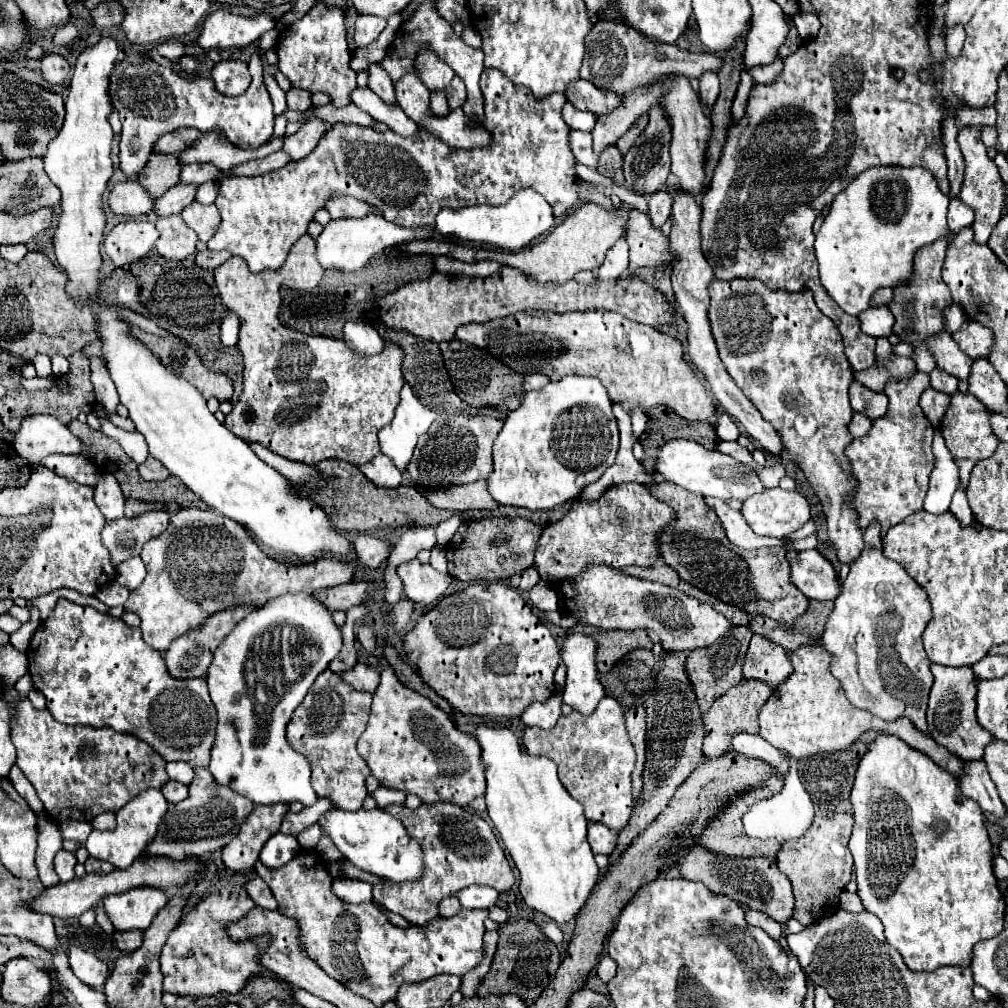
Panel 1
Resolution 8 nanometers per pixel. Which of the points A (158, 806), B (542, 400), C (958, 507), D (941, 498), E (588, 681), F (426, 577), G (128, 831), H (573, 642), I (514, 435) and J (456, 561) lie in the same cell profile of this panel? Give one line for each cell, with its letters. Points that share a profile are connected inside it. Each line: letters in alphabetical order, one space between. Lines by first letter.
A G
B I
C
D
E H
F
J

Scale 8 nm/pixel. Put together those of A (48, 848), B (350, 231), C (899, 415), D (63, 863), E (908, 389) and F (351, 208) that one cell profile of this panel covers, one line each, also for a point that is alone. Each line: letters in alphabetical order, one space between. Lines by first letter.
A
B
C E
D
F

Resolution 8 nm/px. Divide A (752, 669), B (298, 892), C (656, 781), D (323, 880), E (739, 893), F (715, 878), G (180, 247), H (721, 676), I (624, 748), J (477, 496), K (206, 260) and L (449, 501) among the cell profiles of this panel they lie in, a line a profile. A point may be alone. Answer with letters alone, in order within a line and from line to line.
A
B D
C
E F
G
H
I
J L
K

